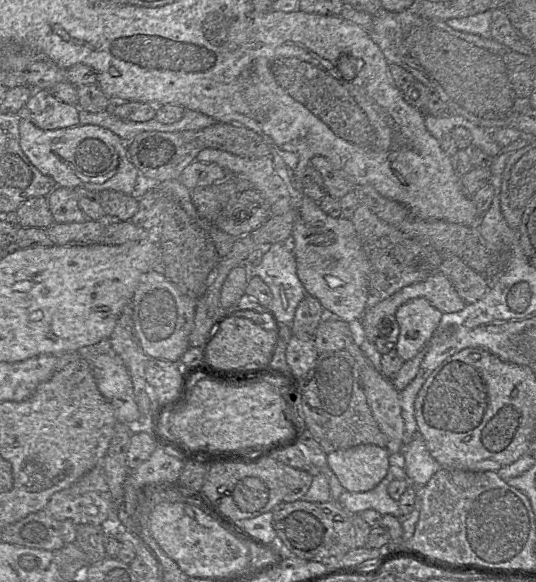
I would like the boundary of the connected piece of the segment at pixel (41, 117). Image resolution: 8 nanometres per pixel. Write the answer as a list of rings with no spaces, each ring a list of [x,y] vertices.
[[[34,90],[22,114],[43,130],[79,125],[79,107],[57,100],[48,90]]]

